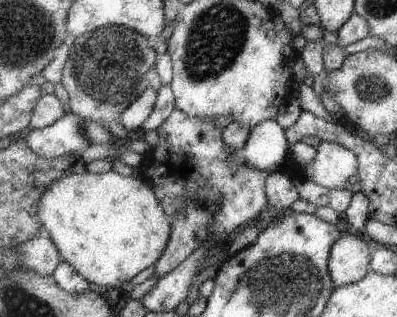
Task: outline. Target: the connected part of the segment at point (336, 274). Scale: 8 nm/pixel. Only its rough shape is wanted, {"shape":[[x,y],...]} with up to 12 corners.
{"shape":[[362,234],[343,235],[329,260],[333,287],[363,281],[371,247]]}

